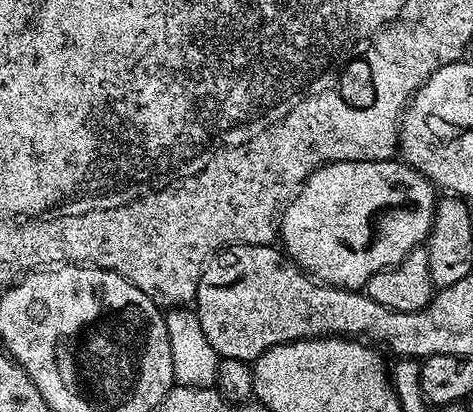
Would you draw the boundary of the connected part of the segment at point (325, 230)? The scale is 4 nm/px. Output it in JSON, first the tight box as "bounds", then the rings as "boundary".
{"bounds":[279,158,437,291],"boundary":[[[396,158],[329,163],[307,176],[297,194],[284,204],[279,215],[279,243],[286,256],[317,282],[361,291],[372,275],[398,267],[428,240],[437,200],[433,184]]]}

